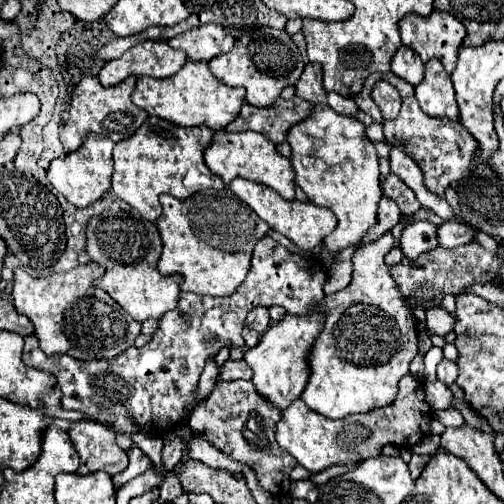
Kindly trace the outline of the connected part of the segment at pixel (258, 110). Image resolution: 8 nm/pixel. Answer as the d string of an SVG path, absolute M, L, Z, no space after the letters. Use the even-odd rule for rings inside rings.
M278 97L270 107L254 107L244 103L240 115L226 125L226 131L256 131L268 137L272 143L284 143L286 133L292 125L310 115L312 103L300 97L282 99Z

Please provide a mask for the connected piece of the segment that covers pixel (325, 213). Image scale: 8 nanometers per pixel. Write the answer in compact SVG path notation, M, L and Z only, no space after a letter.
M234 179L230 183L230 189L244 203L248 203L248 207L252 207L254 213L270 225L270 229L274 229L274 231L282 233L284 237L288 237L302 251L310 251L310 249L318 247L324 241L324 237L336 227L336 217L330 209L318 207L318 205L312 205L312 203L300 203L298 199L286 201L286 199L278 197L272 189L268 189L260 183L254 183L254 181L248 181L248 179Z

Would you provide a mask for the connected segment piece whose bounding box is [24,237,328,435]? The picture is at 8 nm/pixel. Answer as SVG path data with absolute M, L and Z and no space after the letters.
M262 237L252 255L252 267L248 271L246 281L236 289L236 293L228 297L202 297L196 293L182 293L176 309L168 311L152 335L150 343L144 347L130 347L118 357L112 359L94 359L94 361L76 361L68 357L66 353L46 355L40 347L34 335L24 337L24 363L28 367L36 367L42 371L50 371L58 377L60 389L64 393L62 407L64 409L76 409L86 413L90 419L100 423L114 423L118 433L132 433L132 431L144 431L150 435L164 435L166 431L174 429L174 425L184 419L186 409L194 403L194 391L196 383L204 371L204 365L208 357L214 357L222 347L244 347L244 339L240 339L240 331L244 327L246 315L256 309L258 305L280 305L290 315L308 315L314 311L314 307L324 297L324 283L328 275L322 265L314 265L314 259L302 257L298 253L288 251L280 243L276 243L270 237Z

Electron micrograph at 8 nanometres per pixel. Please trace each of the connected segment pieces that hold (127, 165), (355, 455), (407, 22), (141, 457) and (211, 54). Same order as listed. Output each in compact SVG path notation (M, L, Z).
M150 115L132 137L116 143L112 191L118 199L132 205L144 219L156 221L160 217L160 193L186 199L204 187L224 189L224 181L210 173L204 163L204 149L212 143L214 133L216 131L208 127L180 127Z
M406 375L400 381L400 391L388 407L372 409L364 415L348 415L344 419L326 419L324 415L312 411L302 399L296 399L288 409L282 411L282 419L276 425L276 441L286 449L302 467L310 473L320 473L330 465L350 465L360 459L376 457L380 447L386 443L396 443L398 447L416 445L422 435L428 435L432 409L424 399L422 381Z
M432 11L428 17L422 17L422 15L406 15L406 17L402 17L400 35L402 35L402 45L416 51L422 57L424 63L430 61L430 59L438 59L438 61L442 61L444 69L448 73L452 73L454 67L456 67L456 61L458 61L460 43L462 43L464 35L466 35L466 27L456 17L452 17L450 13Z
M130 447L126 453L128 453L128 459L130 459L130 465L126 467L124 473L120 473L118 477L112 477L114 479L114 487L118 487L120 483L128 483L130 479L134 479L136 475L144 473L152 465L152 461L142 453L140 447Z
M208 23L200 29L190 29L178 37L168 39L172 49L182 49L188 55L188 61L210 61L222 53L228 53L234 47L234 37L224 31L222 25Z

